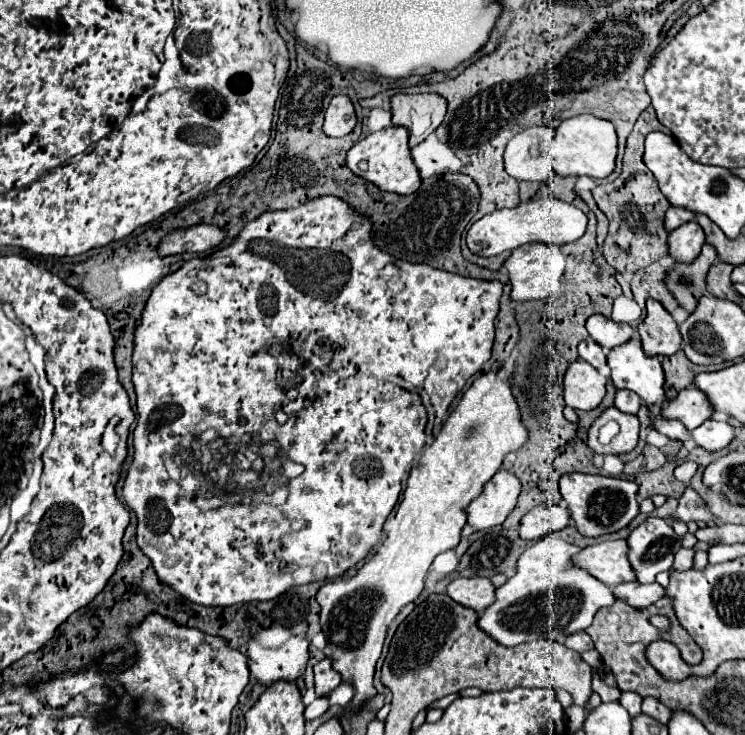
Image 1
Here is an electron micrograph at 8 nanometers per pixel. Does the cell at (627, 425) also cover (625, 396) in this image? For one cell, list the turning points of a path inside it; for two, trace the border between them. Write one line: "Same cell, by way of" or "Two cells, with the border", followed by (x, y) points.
Two cells, with the border (614, 406), (615, 408), (618, 408), (621, 412), (637, 415)

